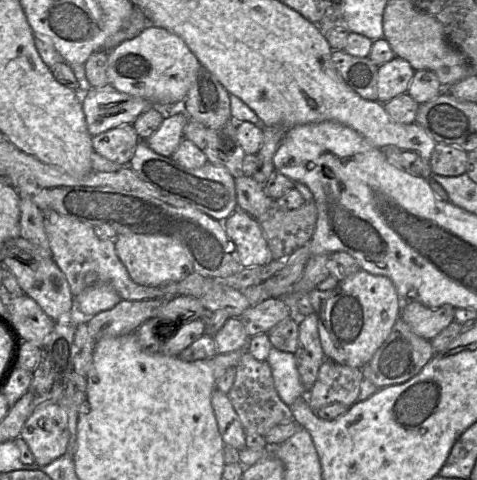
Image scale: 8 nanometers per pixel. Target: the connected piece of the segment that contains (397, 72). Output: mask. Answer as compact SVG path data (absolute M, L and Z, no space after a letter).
M398 57L378 66L377 101L385 104L406 93L414 73L410 63Z

